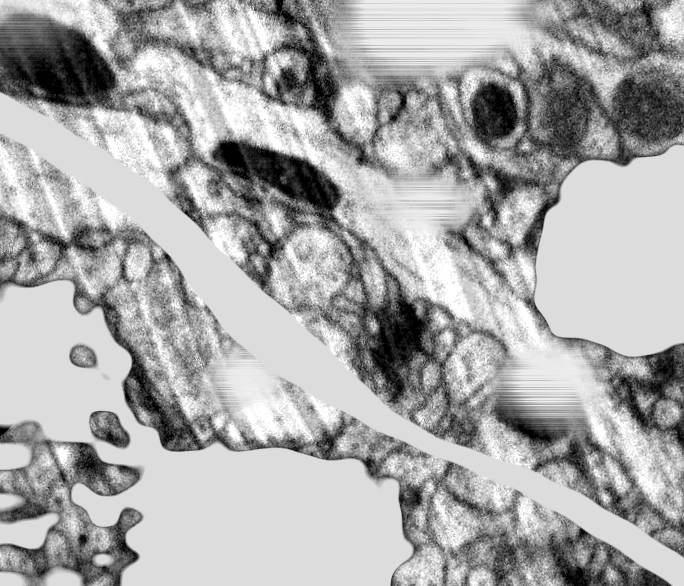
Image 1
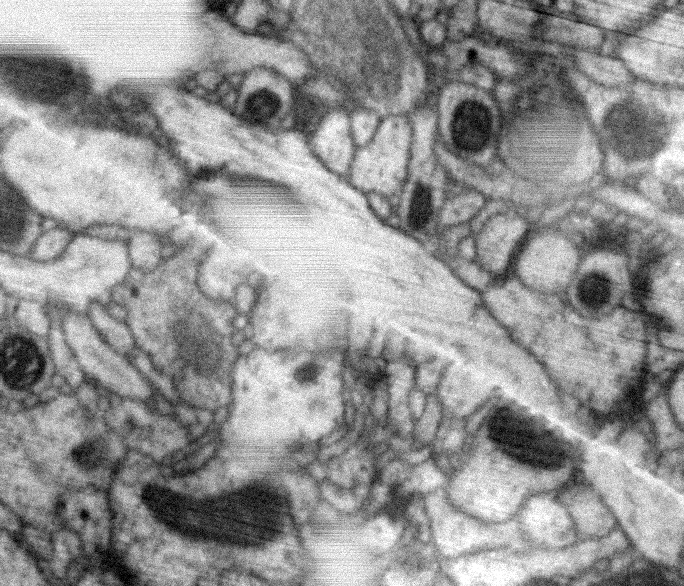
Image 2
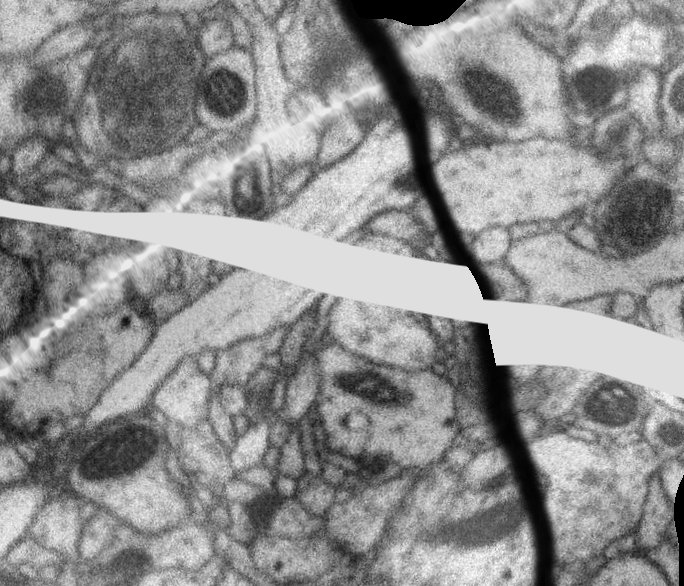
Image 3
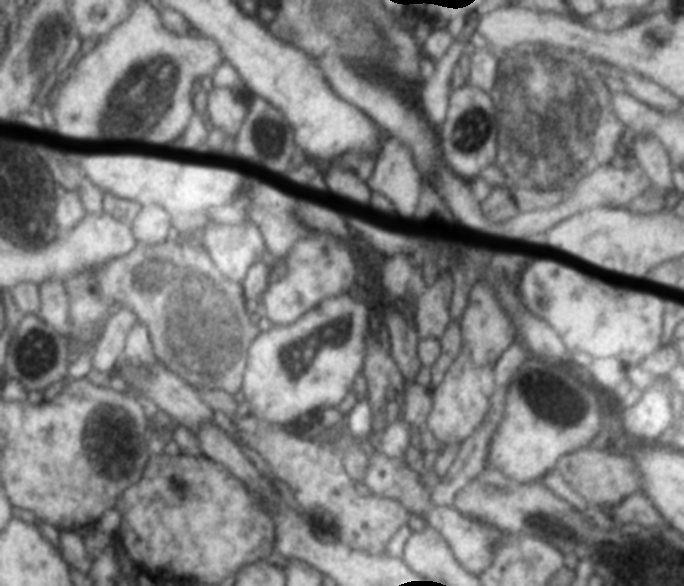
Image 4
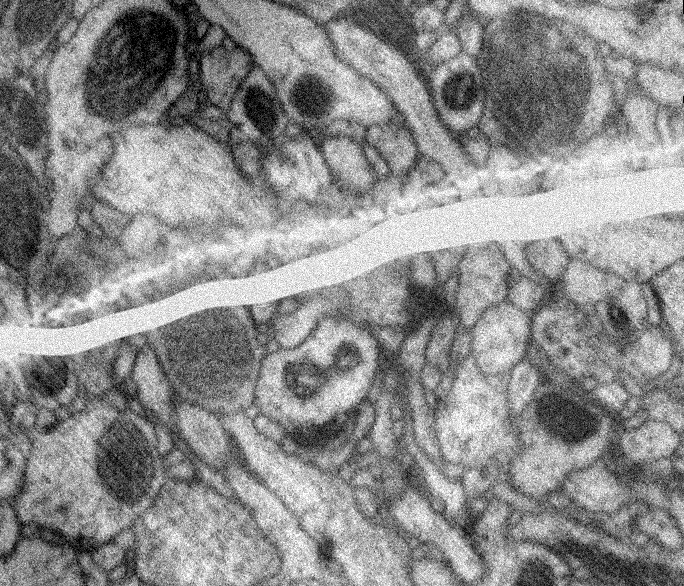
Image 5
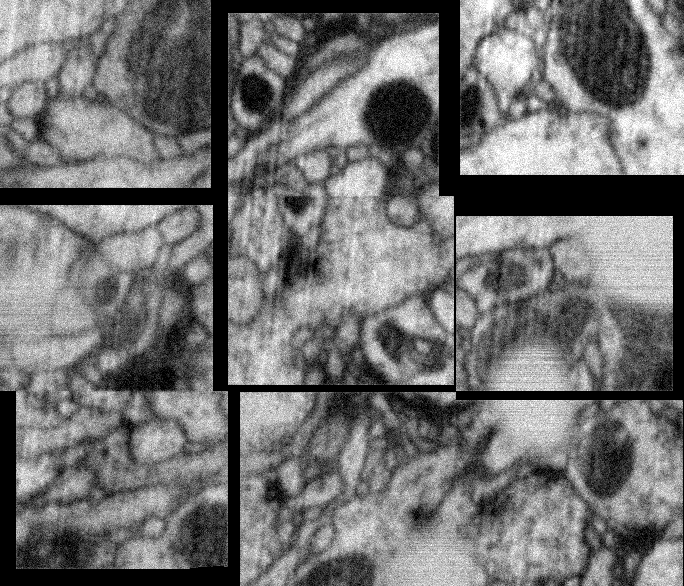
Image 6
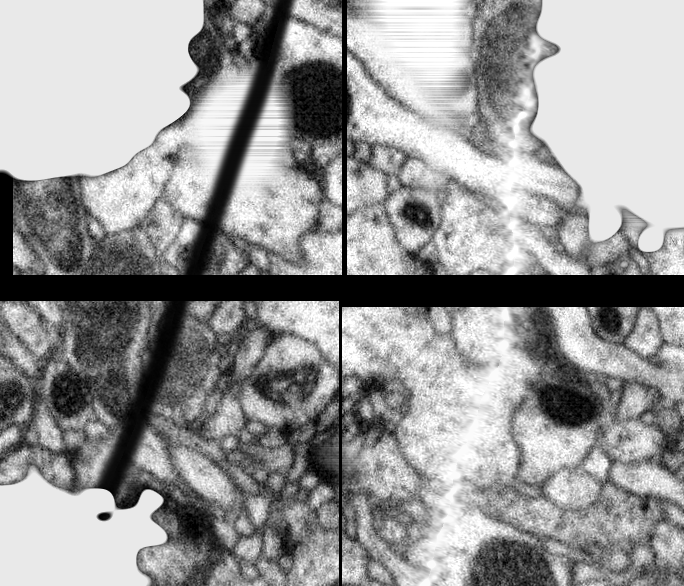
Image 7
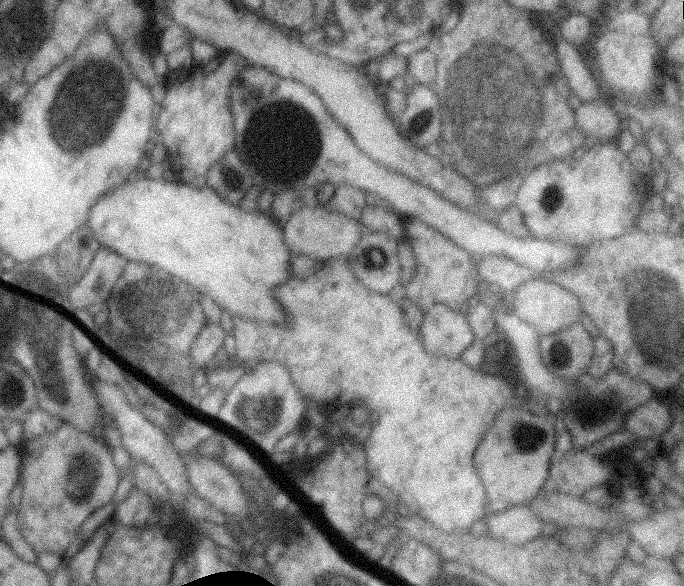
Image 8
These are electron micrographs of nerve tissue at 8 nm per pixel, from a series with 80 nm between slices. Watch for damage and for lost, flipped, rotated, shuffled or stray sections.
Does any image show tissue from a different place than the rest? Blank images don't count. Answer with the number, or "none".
none

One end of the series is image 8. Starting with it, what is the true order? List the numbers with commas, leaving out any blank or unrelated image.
8, 7, 6, 5, 4, 3, 2, 1

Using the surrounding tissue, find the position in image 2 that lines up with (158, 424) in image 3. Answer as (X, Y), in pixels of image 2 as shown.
(497, 403)

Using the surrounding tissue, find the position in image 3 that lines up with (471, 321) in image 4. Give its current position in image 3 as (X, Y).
(195, 377)

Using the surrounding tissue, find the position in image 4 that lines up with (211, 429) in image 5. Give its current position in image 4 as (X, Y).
(203, 411)

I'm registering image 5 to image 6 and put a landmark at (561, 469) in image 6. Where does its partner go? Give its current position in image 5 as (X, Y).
(171, 480)

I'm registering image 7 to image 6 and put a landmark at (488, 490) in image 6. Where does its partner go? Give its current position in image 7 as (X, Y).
(204, 505)

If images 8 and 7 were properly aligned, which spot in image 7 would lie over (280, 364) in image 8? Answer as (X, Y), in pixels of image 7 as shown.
(309, 342)

